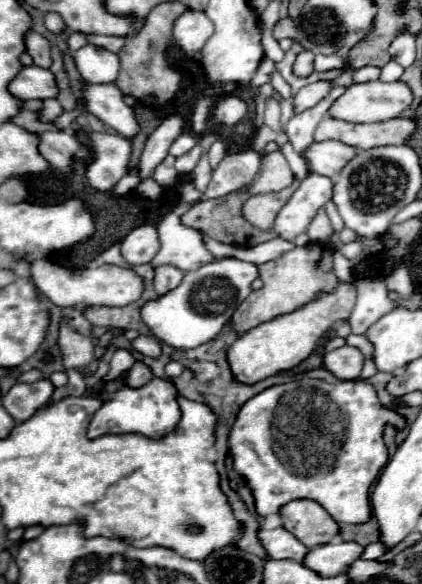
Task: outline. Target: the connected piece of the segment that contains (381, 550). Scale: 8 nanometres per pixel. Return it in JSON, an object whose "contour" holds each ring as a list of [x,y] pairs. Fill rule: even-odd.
{"contour":[[[372,543],[364,549],[362,559],[378,559],[378,557],[384,557],[386,553],[390,553],[390,549],[384,543]]]}

